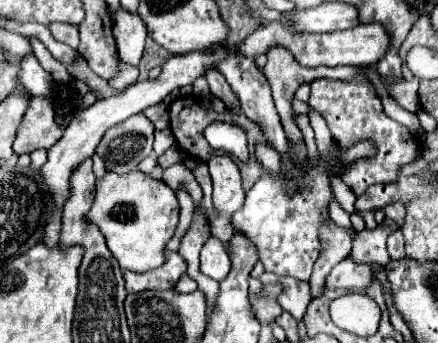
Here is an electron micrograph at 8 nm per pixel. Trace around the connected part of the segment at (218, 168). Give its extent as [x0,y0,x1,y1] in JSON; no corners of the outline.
[208,155,244,243]

